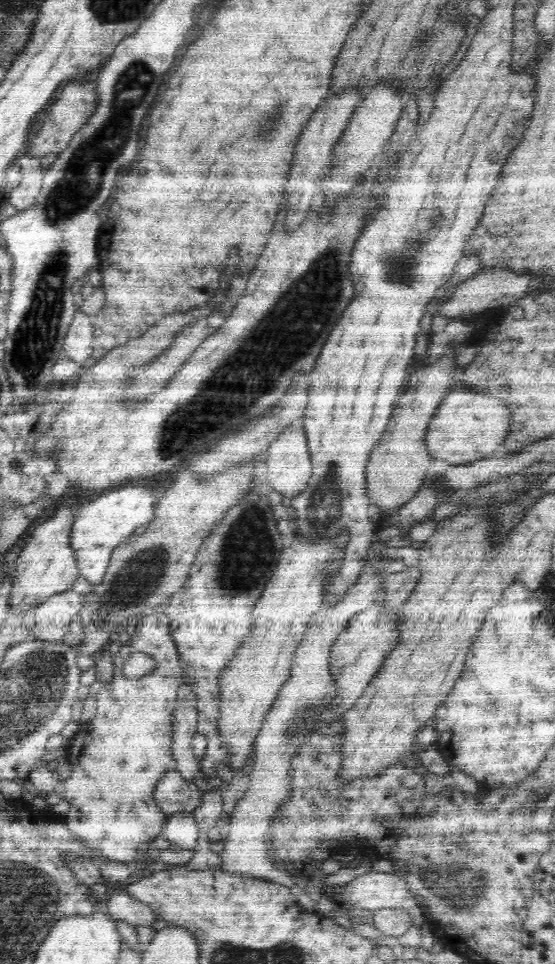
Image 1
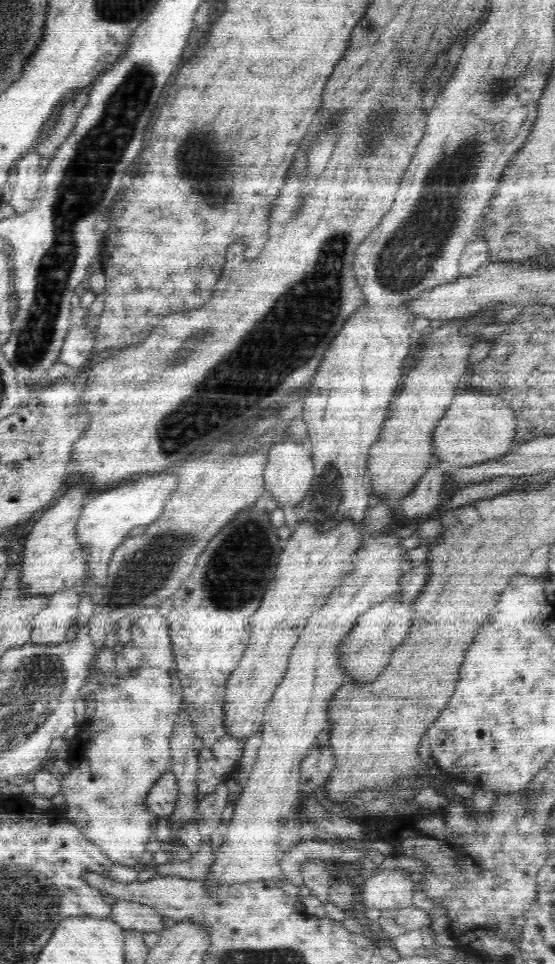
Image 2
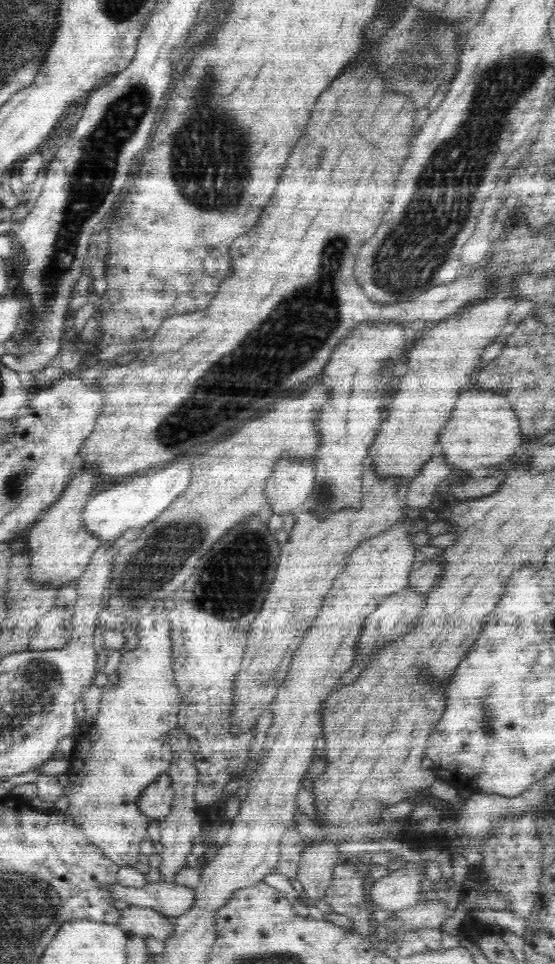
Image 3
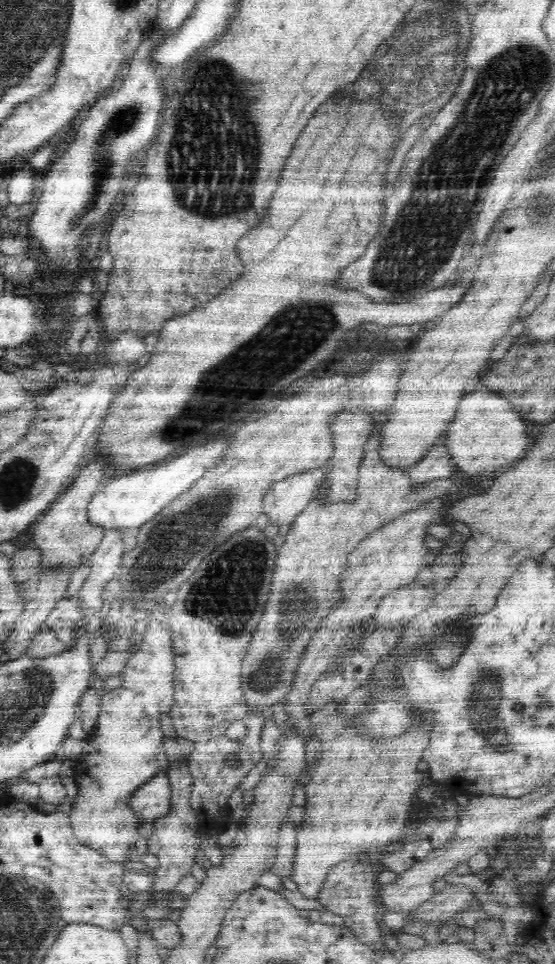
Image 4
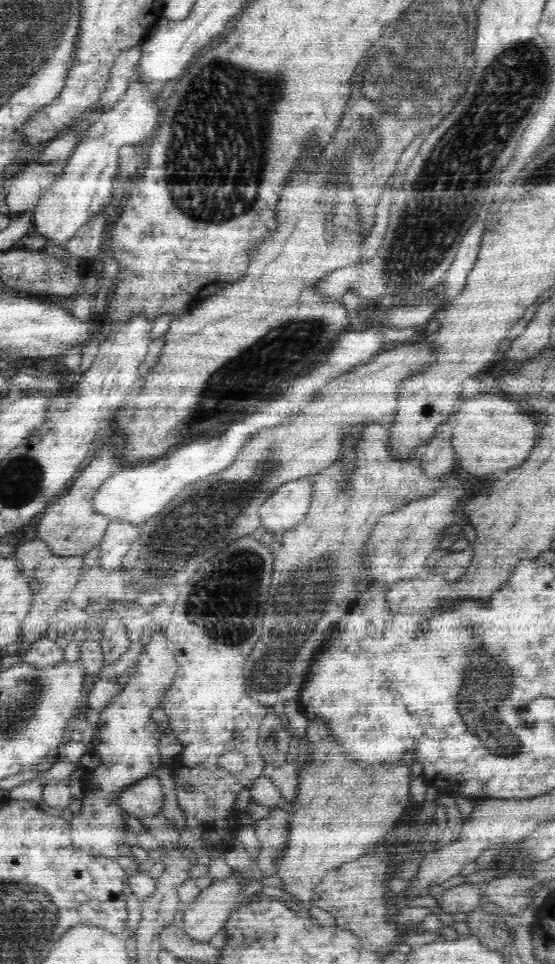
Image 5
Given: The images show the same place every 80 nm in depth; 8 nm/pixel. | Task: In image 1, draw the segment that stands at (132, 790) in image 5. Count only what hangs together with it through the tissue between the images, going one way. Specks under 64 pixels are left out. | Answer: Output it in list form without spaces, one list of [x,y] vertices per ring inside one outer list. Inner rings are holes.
[[[177,771],[164,774],[156,784],[153,801],[167,816],[174,813],[192,812],[201,801],[204,791],[200,791],[194,782],[188,784]]]

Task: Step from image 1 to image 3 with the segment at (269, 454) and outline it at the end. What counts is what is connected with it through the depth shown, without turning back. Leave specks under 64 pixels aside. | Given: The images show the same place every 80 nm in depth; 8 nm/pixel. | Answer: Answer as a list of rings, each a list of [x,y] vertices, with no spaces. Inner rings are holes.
[[[281,457],[266,480],[263,501],[270,504],[274,514],[293,513],[314,490],[315,478],[314,462]]]

